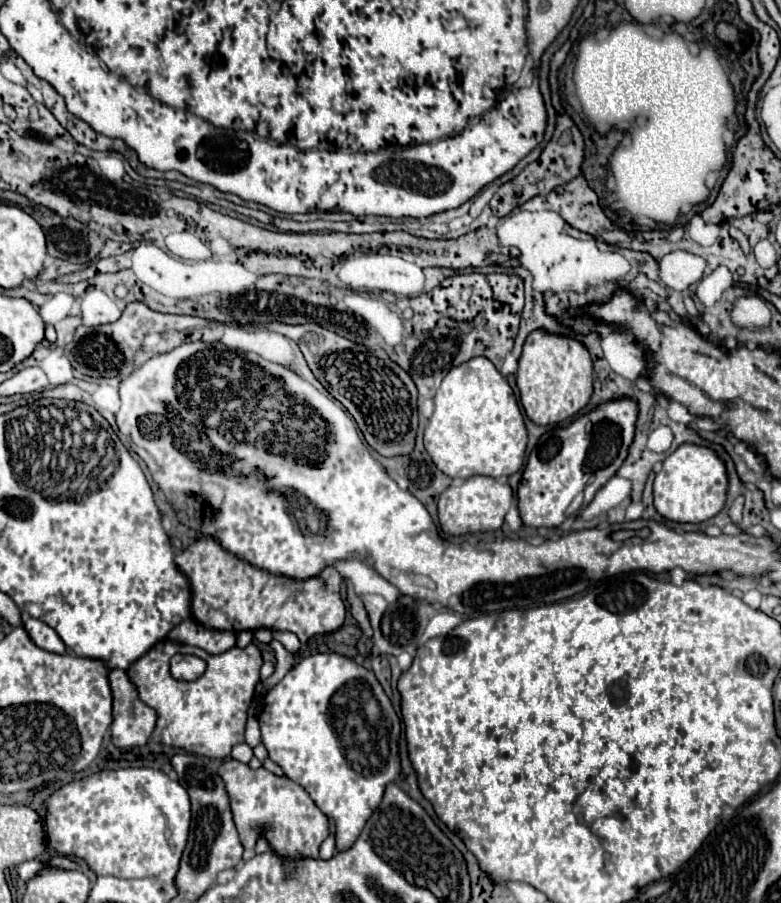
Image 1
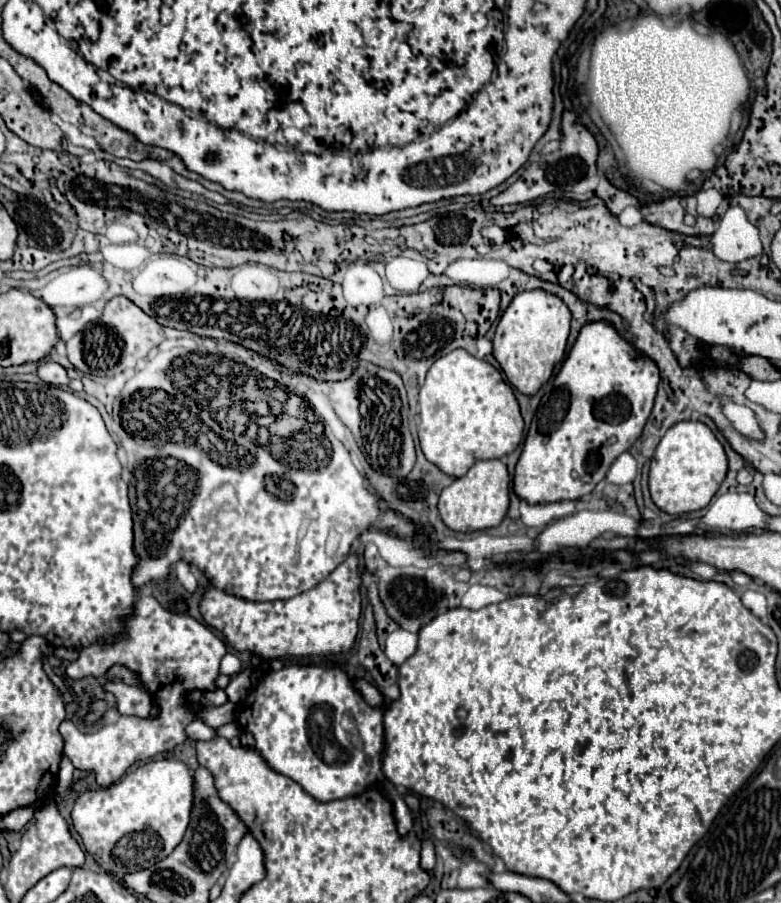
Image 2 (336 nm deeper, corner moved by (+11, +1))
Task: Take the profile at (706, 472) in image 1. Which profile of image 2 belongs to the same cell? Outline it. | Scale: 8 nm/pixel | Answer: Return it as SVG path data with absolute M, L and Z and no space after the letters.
M693 419L681 421L675 423L663 435L651 459L649 469L651 499L661 511L669 515L693 513L709 505L711 497L717 493L725 475L727 475L727 455L723 445L713 435L713 431L701 421Z

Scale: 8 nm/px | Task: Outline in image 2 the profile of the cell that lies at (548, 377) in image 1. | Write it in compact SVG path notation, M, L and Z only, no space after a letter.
M531 289L517 293L501 315L493 335L493 355L507 381L525 395L535 395L539 387L559 369L565 357L571 311L557 295Z

